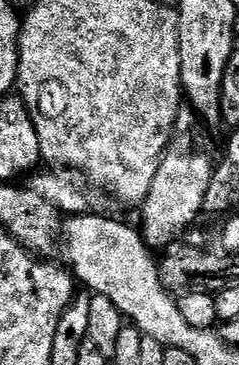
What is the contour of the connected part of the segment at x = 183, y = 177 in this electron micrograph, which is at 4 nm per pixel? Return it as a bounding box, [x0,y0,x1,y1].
[140,109,216,249]

